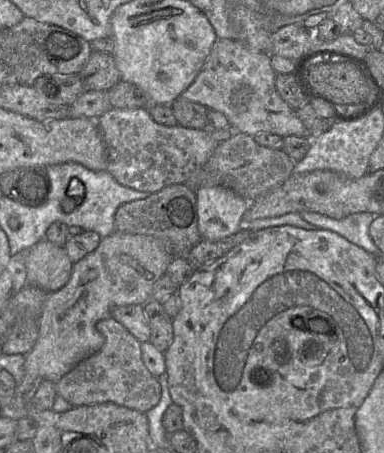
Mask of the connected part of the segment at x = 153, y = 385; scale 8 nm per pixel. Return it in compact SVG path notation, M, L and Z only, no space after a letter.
M111 317L99 321L97 329L105 338L104 346L56 383L57 395L73 407L114 403L146 413L159 403L162 390L158 378L144 365L141 343Z

